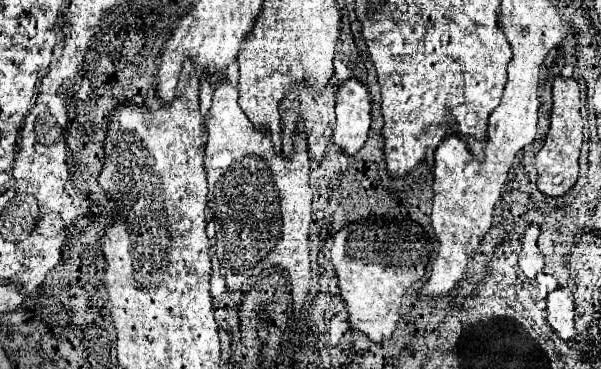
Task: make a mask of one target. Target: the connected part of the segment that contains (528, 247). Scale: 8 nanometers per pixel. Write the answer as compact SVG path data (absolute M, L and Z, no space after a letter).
M533 224L525 230L525 236L521 238L521 254L517 262L527 278L537 278L537 274L543 272L545 268L545 258L537 248L537 236L539 236L539 226Z

